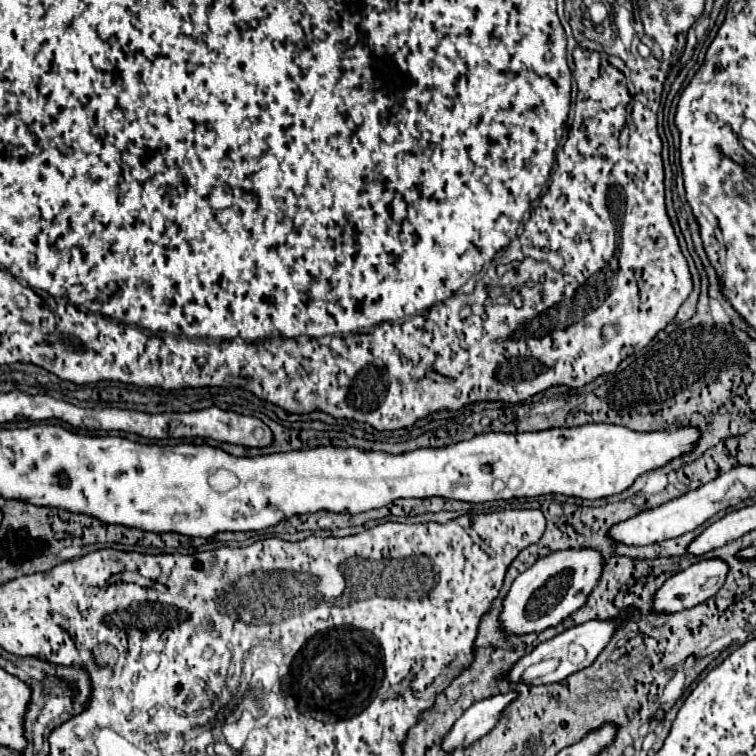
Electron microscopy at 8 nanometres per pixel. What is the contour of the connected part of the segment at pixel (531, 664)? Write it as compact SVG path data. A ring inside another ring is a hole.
M612 617L606 621L588 621L582 625L574 625L568 631L562 631L560 635L540 643L530 655L522 657L514 669L508 673L510 681L524 681L528 685L540 685L540 683L554 683L562 681L568 675L588 667L594 663L594 659L600 655L600 651L608 645L616 629L622 625L622 617Z

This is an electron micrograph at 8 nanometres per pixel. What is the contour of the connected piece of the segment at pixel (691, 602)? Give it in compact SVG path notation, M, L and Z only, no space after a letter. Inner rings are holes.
M720 557L700 559L688 569L670 577L654 597L654 609L672 613L690 609L710 597L714 597L726 581L728 563Z

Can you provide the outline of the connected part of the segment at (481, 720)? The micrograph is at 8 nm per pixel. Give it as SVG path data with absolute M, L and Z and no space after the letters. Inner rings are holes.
M508 689L504 693L492 695L468 707L462 713L462 717L454 723L452 731L446 735L442 747L452 753L454 749L464 749L474 741L478 741L480 737L484 737L486 733L490 733L494 725L500 721L504 707L508 707L512 699L516 699L516 691Z

